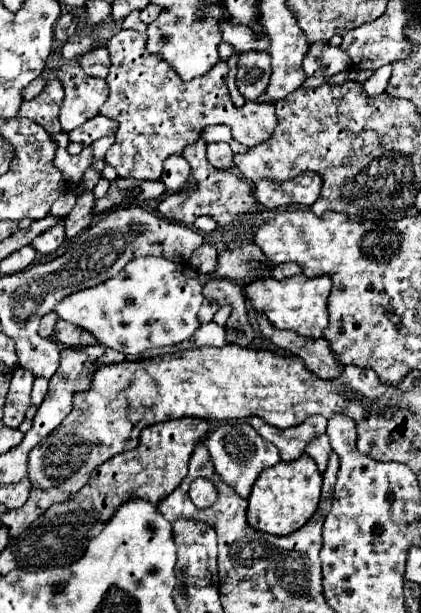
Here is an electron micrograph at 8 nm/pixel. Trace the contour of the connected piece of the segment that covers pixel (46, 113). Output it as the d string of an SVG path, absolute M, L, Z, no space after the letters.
M52 79L52 81L46 83L46 87L42 89L42 93L36 95L36 99L22 101L18 115L36 121L50 135L64 133L62 127L60 127L60 123L58 123L58 109L60 109L62 97L64 97L62 83L58 79Z

